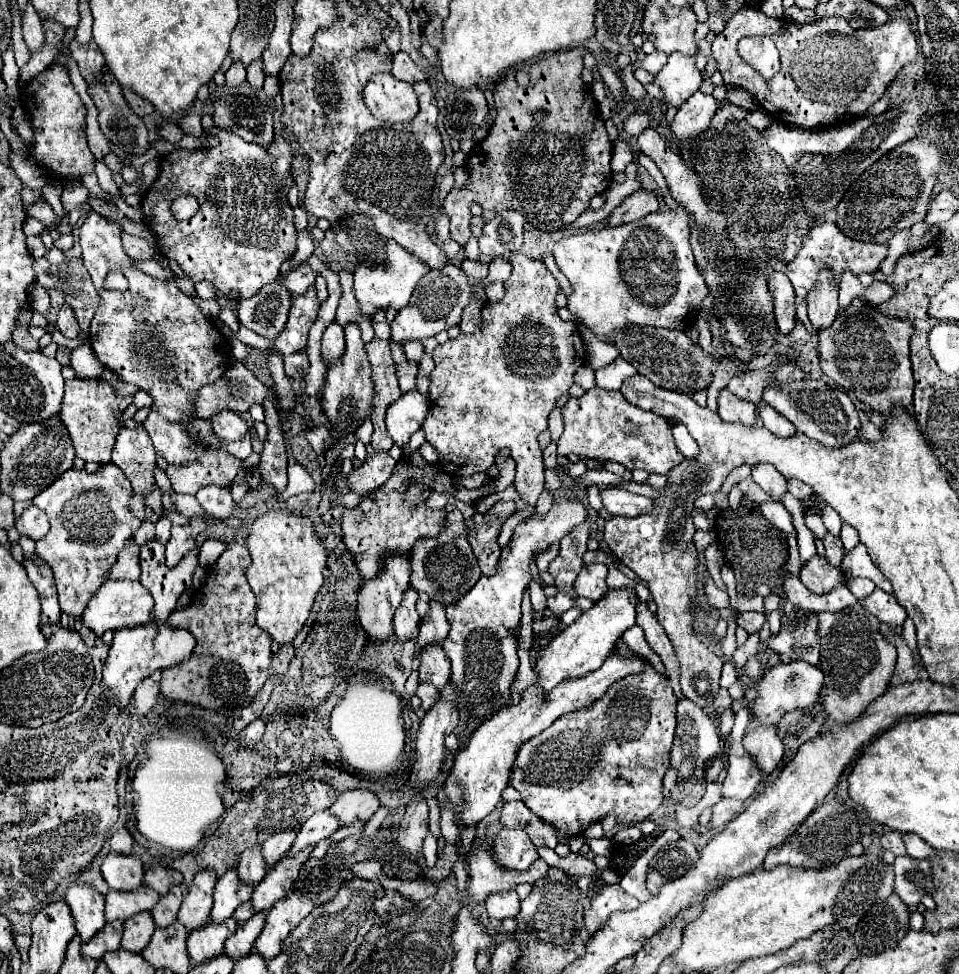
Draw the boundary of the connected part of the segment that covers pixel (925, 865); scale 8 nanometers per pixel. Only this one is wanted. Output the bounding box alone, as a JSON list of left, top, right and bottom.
[893,855,933,907]

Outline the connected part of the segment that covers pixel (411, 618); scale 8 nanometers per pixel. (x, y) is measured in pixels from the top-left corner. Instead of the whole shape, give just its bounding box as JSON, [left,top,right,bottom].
[395,589,421,641]

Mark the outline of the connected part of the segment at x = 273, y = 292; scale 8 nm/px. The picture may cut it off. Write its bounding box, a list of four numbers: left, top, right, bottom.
[237,279,291,341]

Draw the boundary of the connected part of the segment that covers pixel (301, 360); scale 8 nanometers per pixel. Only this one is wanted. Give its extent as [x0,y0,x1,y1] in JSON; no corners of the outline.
[284,349,309,379]

